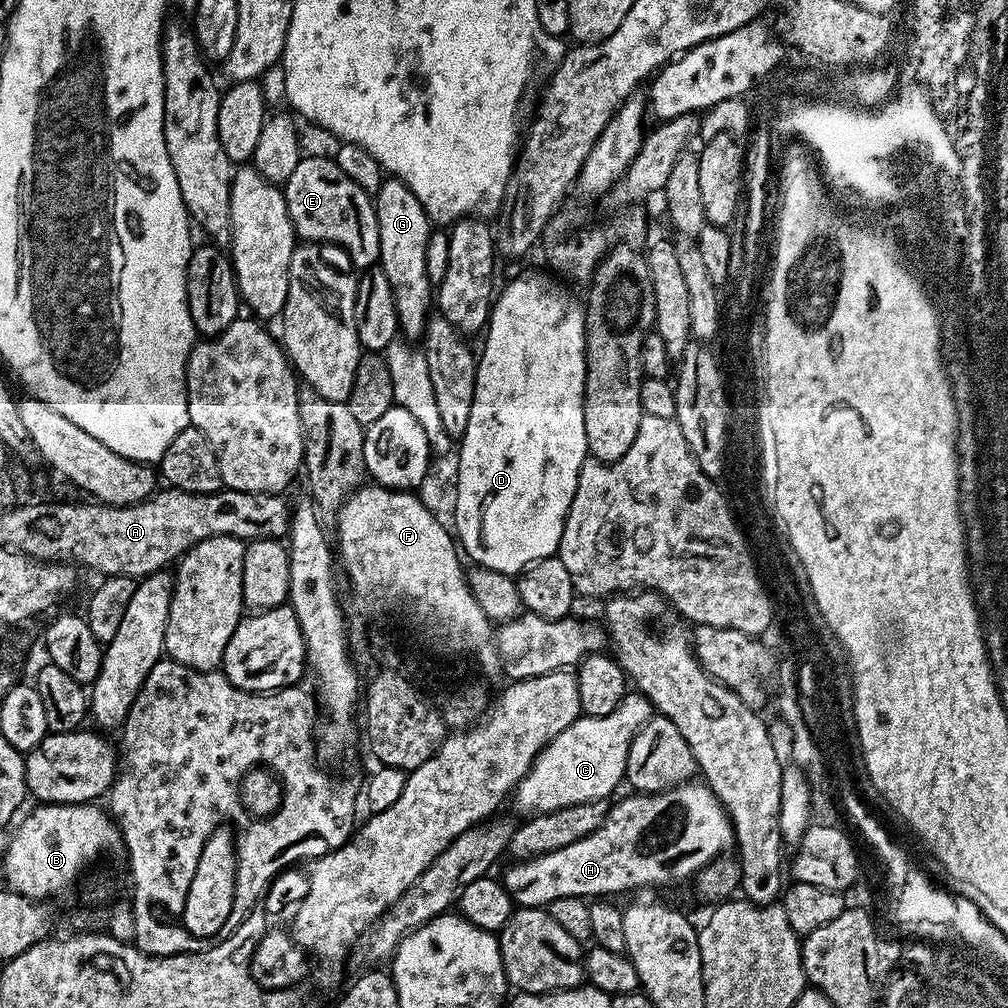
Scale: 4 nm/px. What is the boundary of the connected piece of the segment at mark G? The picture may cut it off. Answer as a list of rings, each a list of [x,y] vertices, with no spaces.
[[[395,178],[384,179],[382,186],[374,194],[374,203],[380,239],[378,266],[386,274],[390,290],[394,294],[399,331],[408,338],[423,337],[430,315],[428,307],[433,307],[434,304],[434,285],[426,274],[426,242],[430,235],[428,215],[422,202],[414,198],[414,190],[410,190],[406,182]]]

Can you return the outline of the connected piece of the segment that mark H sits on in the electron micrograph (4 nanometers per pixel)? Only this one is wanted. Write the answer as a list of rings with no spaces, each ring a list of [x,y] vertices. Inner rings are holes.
[[[689,782],[668,788],[665,792],[631,795],[609,807],[604,824],[598,826],[594,834],[586,834],[586,838],[578,838],[578,842],[570,842],[570,846],[562,846],[562,850],[509,863],[502,875],[502,883],[513,905],[547,908],[554,898],[604,898],[612,894],[608,892],[628,892],[631,888],[648,888],[651,884],[680,884],[683,880],[691,881],[697,872],[727,853],[724,851],[728,847],[733,847],[732,823],[719,798],[707,784]]]

